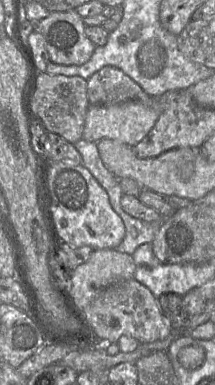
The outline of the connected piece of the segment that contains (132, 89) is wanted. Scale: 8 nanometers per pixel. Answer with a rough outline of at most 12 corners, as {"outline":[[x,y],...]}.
{"outline":[[122,70],[87,80],[95,106],[154,100]]}

